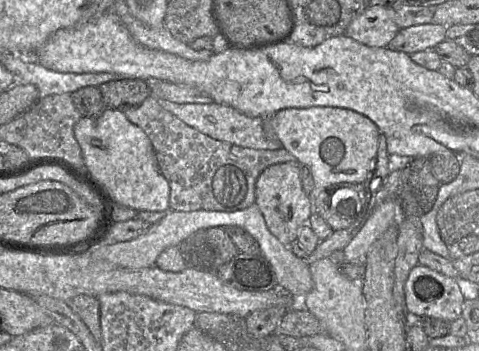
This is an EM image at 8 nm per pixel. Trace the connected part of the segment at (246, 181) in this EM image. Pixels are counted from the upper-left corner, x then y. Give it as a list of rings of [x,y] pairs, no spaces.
[[[149,96],[140,105],[123,111],[126,118],[142,129],[150,139],[158,167],[170,186],[170,209],[190,212],[196,210],[233,212],[245,209],[255,203],[256,180],[270,165],[284,162],[298,162],[284,147],[259,150],[244,148],[231,143],[215,140],[188,126],[175,115],[162,108],[157,98]]]

